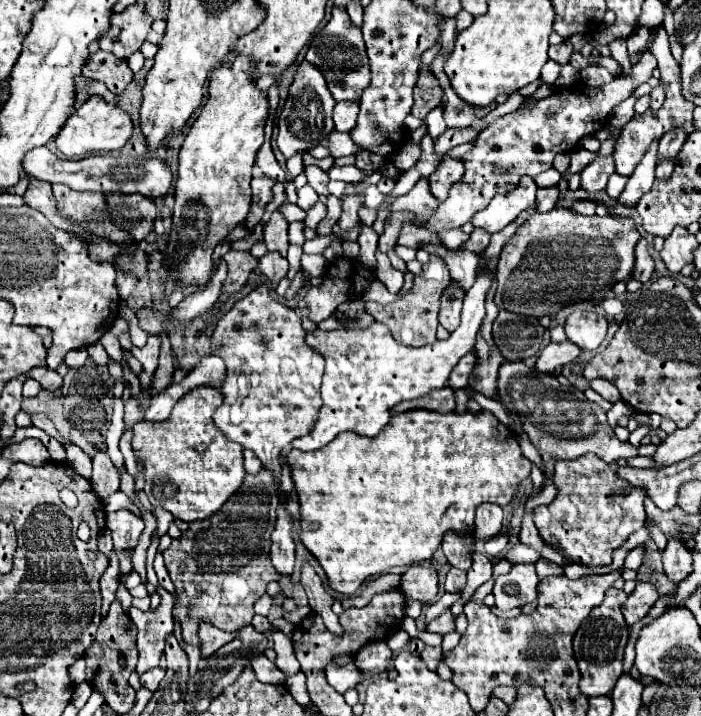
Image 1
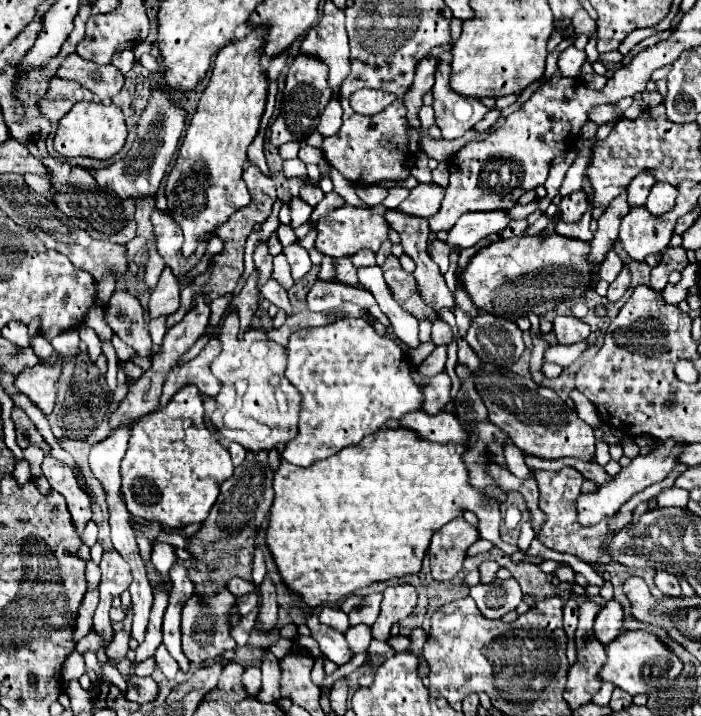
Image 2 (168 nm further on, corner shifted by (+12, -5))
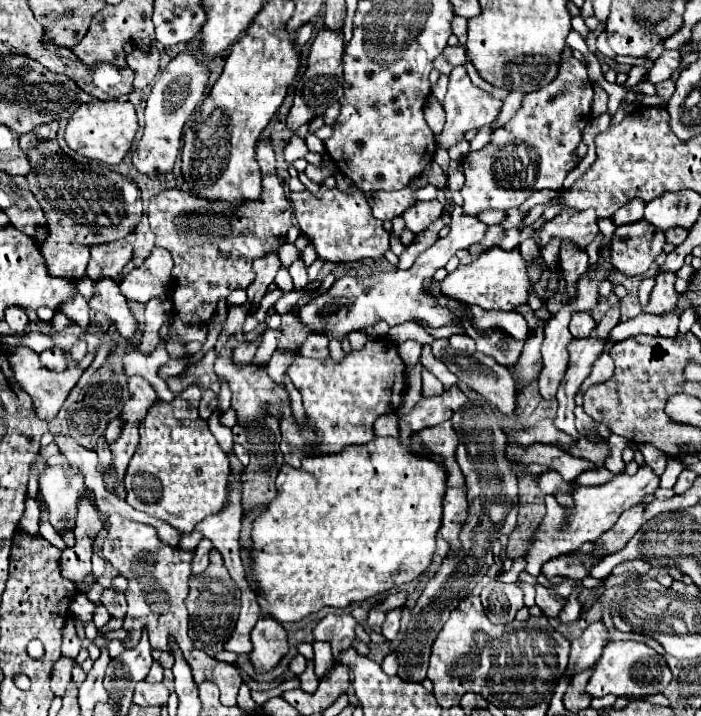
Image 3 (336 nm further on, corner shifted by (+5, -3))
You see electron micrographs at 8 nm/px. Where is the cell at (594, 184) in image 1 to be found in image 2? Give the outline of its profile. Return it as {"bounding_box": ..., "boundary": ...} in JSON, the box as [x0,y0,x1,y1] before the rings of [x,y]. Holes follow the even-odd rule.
{"bounding_box":[560,190,588,222],"boundary":[[[584,190],[564,196],[560,202],[560,220],[564,222],[580,222],[584,212],[588,210],[588,202],[584,200]]]}

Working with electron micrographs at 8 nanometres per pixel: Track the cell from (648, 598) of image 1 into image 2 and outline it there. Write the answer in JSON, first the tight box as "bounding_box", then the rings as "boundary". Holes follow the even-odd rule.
{"bounding_box":[592,600,624,646],"boundary":[[[616,600],[606,602],[606,606],[598,612],[598,616],[594,620],[592,636],[604,646],[610,644],[620,634],[622,618],[624,618],[624,612],[622,612],[620,602],[616,602]]]}

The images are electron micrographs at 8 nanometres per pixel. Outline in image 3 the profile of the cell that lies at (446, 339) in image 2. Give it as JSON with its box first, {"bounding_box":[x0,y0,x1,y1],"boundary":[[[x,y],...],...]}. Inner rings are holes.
{"bounding_box":[449,334,475,354],"boundary":[[[453,334],[453,336],[449,336],[449,342],[455,350],[463,350],[463,352],[469,352],[469,354],[475,352],[475,342],[467,334]]]}

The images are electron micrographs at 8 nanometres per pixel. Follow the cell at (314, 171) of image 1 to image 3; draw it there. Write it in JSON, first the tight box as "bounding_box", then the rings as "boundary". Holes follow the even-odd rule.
{"bounding_box":[285,134,309,162],"boundary":[[[293,134],[291,140],[289,140],[289,144],[287,144],[287,148],[285,148],[285,160],[287,160],[287,162],[295,162],[297,158],[307,156],[307,152],[309,152],[309,150],[307,150],[305,140]]]}

